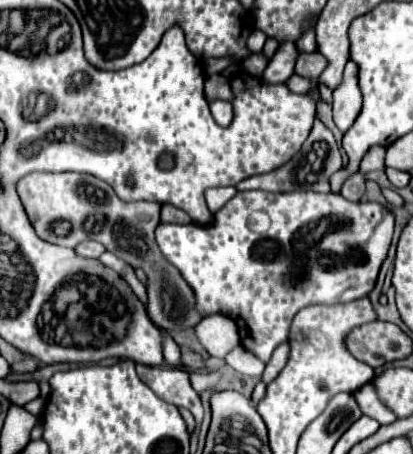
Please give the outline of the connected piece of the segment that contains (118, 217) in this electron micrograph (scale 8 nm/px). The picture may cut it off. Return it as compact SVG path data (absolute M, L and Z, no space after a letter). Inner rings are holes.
M27 173L17 181L17 193L25 205L29 221L35 233L49 241L63 247L75 247L81 241L93 239L105 245L107 251L119 255L119 259L127 261L129 265L143 265L145 273L149 273L149 317L153 323L163 327L165 331L171 329L189 329L199 319L203 319L193 301L193 291L185 285L183 277L169 265L155 243L155 229L159 221L163 223L179 223L179 209L173 205L159 205L151 201L135 201L127 203L117 197L111 185L105 181L83 175L83 173ZM161 211L161 219L159 219ZM57 221L69 221L71 231L67 235L57 235L53 225Z

